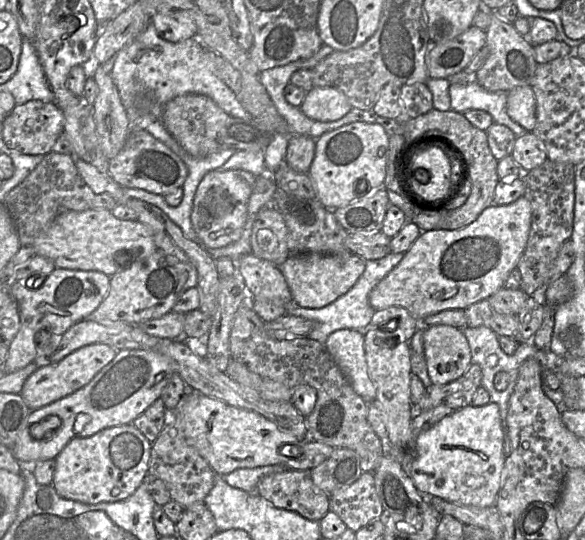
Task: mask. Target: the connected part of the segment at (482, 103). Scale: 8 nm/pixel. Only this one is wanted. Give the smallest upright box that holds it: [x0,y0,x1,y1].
[450,75,528,137]

